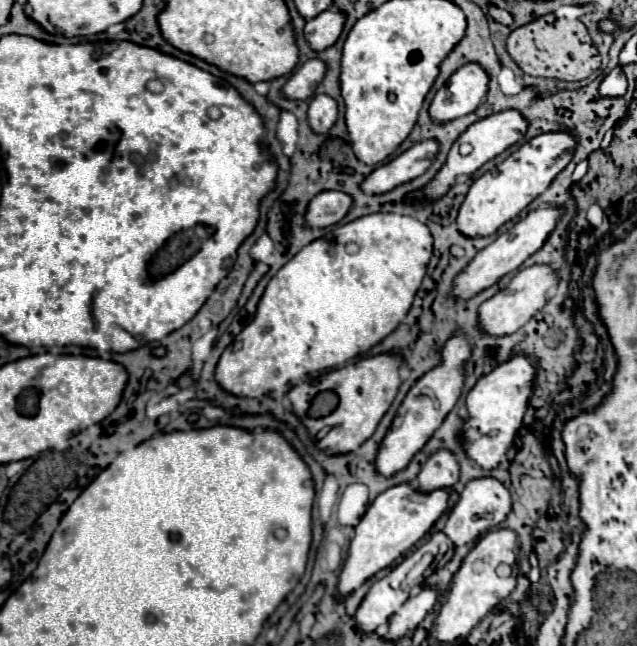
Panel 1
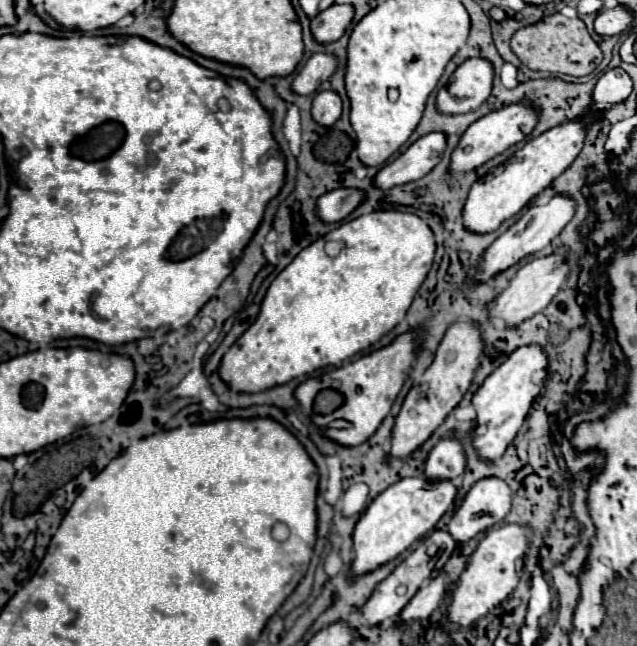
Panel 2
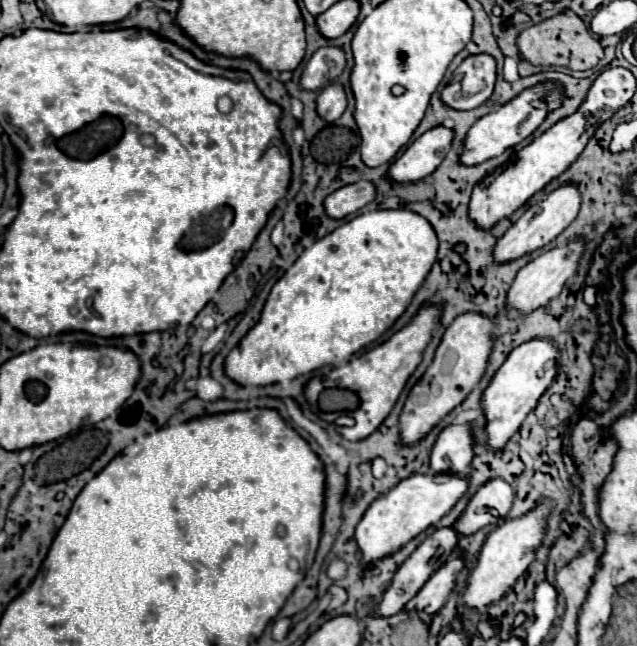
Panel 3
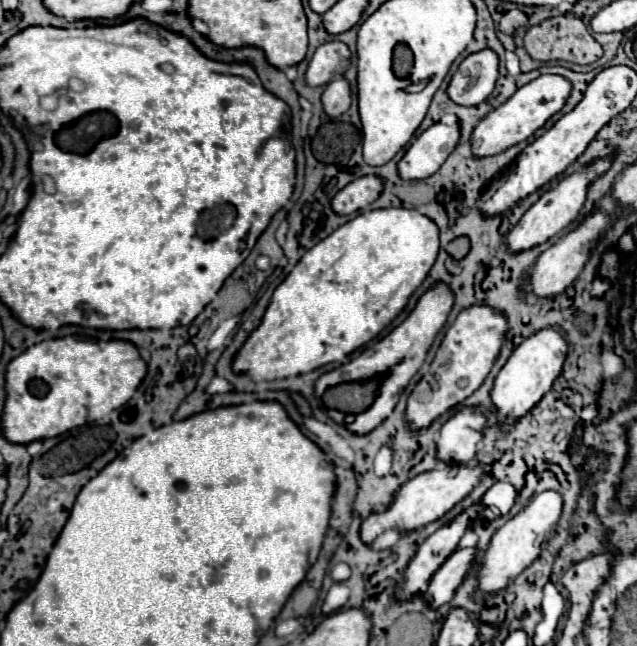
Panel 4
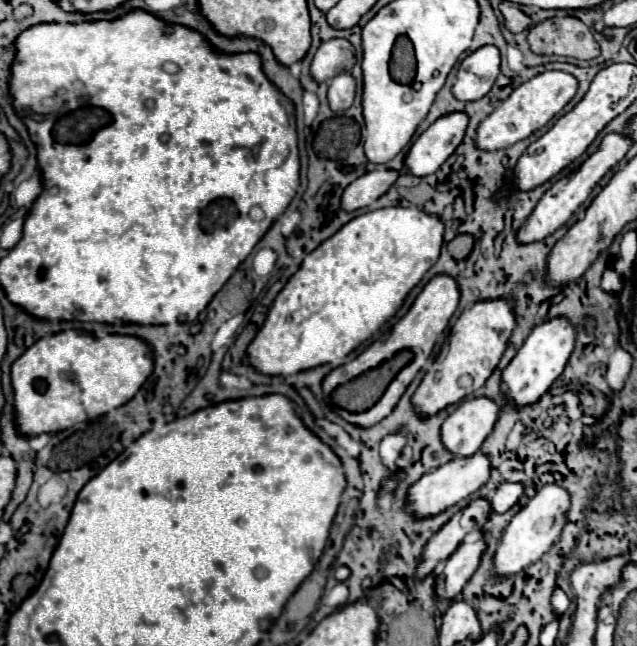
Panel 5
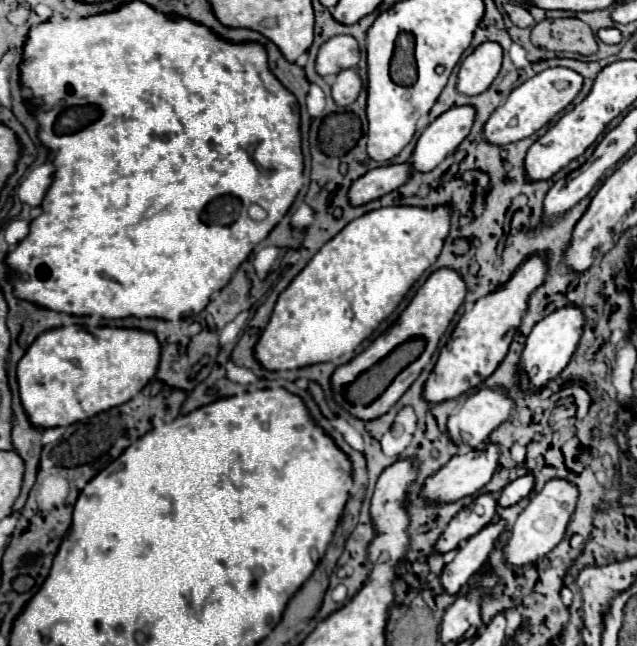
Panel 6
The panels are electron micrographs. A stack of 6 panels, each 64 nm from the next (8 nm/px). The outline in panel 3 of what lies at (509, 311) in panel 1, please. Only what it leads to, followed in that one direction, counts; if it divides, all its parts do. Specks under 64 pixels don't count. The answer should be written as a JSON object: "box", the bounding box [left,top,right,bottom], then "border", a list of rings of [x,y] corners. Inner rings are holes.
{"box":[508,238,584,314],"border":[[[574,238],[570,240],[566,246],[562,248],[552,248],[548,252],[542,252],[538,258],[530,260],[516,276],[510,292],[508,292],[508,306],[514,308],[516,312],[524,314],[524,312],[532,312],[544,304],[548,304],[552,298],[556,298],[560,294],[560,290],[566,286],[566,282],[570,278],[576,276],[578,270],[578,262],[584,254],[584,238]]]}

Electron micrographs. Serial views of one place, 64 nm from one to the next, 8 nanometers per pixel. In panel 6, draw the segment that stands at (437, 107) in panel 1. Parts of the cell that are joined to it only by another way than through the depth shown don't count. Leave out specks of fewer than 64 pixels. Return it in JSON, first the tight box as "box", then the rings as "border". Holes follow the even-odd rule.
{"box":[458,42,502,96],"border":[[[484,42],[468,54],[458,72],[458,90],[474,96],[484,92],[498,76],[502,66],[502,46],[498,42]]]}

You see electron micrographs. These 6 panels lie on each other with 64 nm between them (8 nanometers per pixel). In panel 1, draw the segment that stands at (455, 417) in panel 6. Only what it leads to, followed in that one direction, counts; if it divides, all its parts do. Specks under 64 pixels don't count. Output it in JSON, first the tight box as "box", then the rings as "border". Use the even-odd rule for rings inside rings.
{"box":[418,448,460,492],"border":[[[440,448],[434,452],[422,472],[418,474],[418,488],[424,488],[424,492],[432,492],[436,488],[452,488],[458,482],[460,476],[460,464],[448,448]]]}

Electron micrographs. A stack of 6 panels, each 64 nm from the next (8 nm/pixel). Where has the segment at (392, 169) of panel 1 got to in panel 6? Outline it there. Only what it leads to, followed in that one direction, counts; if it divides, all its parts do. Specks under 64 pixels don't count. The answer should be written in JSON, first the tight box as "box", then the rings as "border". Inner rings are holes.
{"box":[412,106,476,172],"border":[[[452,106],[444,114],[440,114],[418,138],[412,164],[420,172],[434,170],[456,146],[468,136],[472,130],[472,122],[476,118],[476,108]]]}

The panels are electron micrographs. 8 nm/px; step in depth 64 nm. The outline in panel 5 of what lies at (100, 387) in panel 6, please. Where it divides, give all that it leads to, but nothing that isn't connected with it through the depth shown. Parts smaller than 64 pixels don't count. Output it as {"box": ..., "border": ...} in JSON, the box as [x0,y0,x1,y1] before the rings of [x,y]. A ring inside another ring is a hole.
{"box":[12,330,154,436],"border":[[[62,330],[34,342],[14,364],[12,364],[12,386],[14,386],[14,406],[16,424],[24,436],[38,436],[42,432],[60,432],[70,426],[82,424],[90,418],[102,416],[128,400],[140,390],[146,378],[154,370],[152,348],[144,338],[128,334],[108,334],[96,338],[92,334],[78,334],[74,330]]]}

